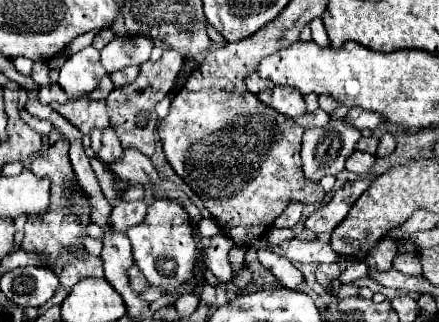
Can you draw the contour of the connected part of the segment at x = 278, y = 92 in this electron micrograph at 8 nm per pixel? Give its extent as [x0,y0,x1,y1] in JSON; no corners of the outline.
[258,87,306,117]

